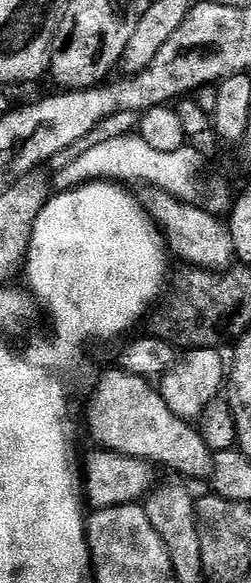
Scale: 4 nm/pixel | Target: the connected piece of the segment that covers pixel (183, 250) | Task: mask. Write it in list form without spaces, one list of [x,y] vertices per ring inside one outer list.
[[[151,189],[148,218],[159,231],[164,232],[164,242],[169,253],[183,258],[186,264],[203,270],[230,269],[235,261],[230,227],[217,213],[201,210],[194,202],[181,202],[176,196],[160,189]]]

